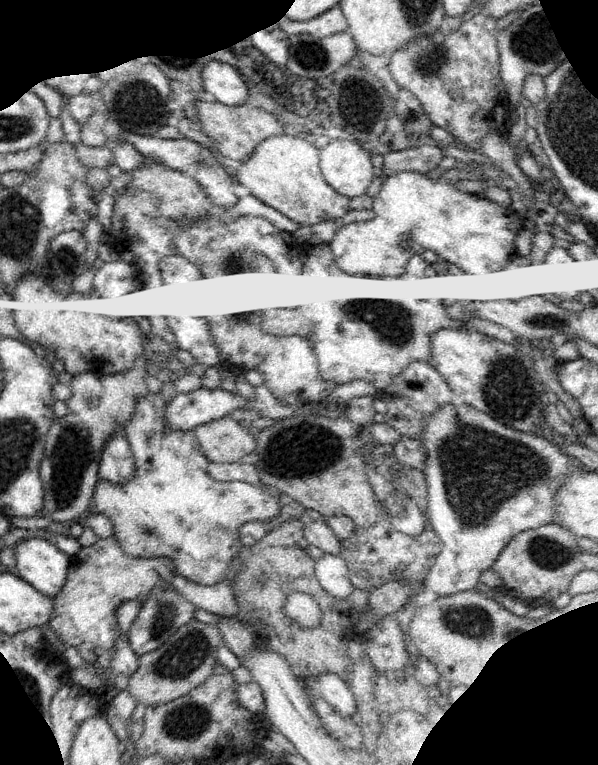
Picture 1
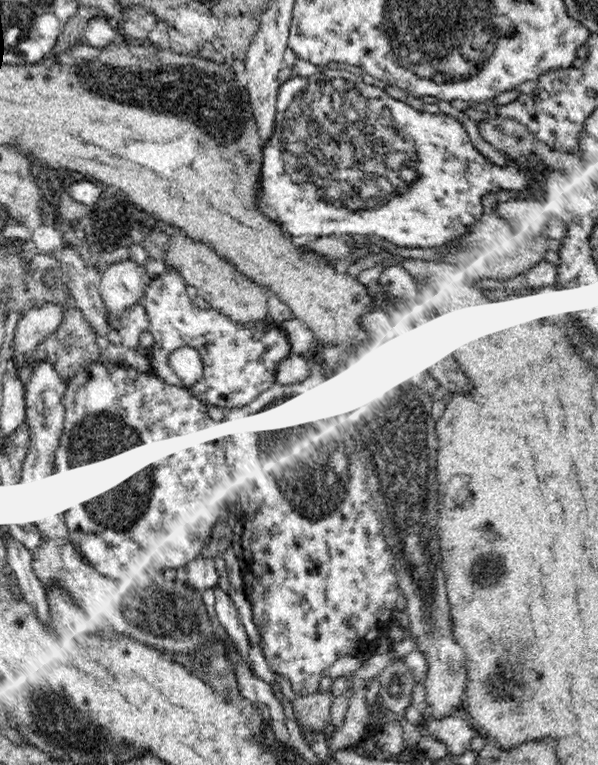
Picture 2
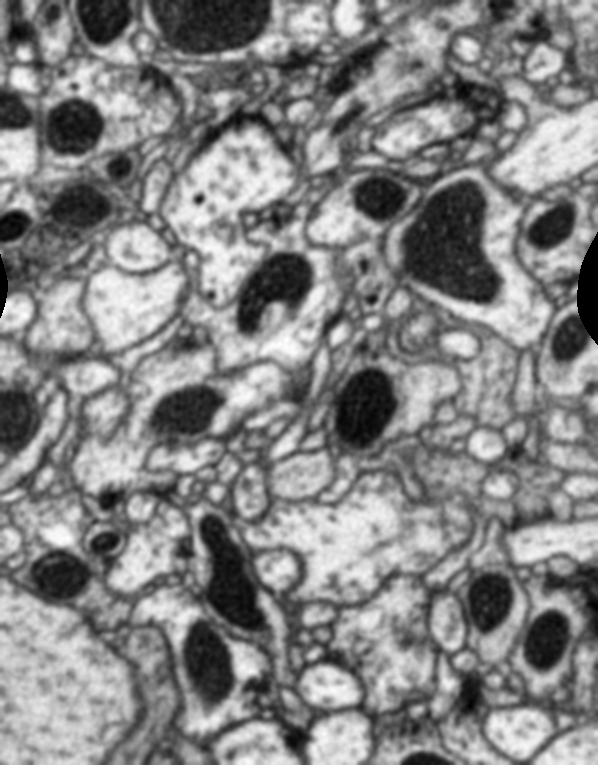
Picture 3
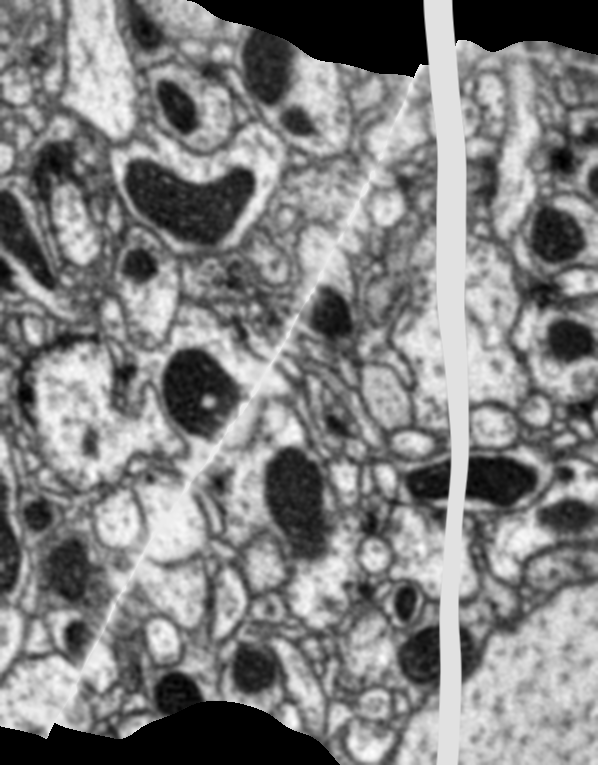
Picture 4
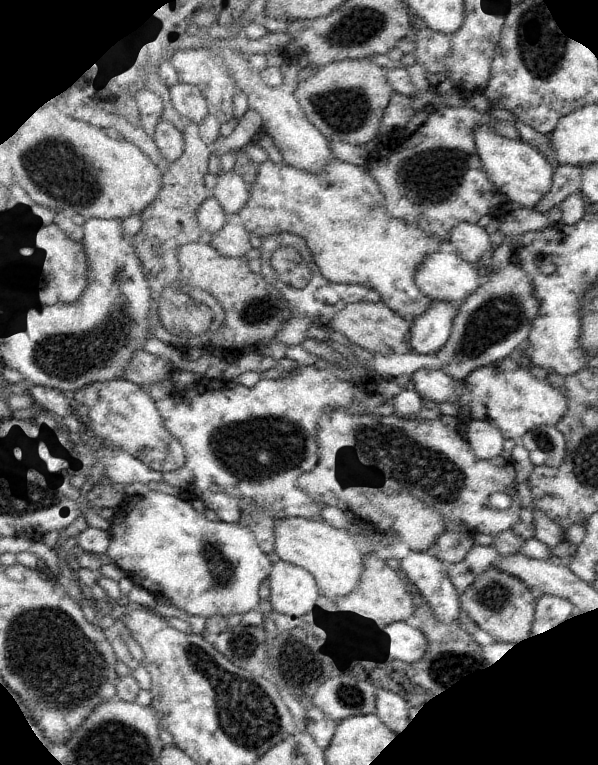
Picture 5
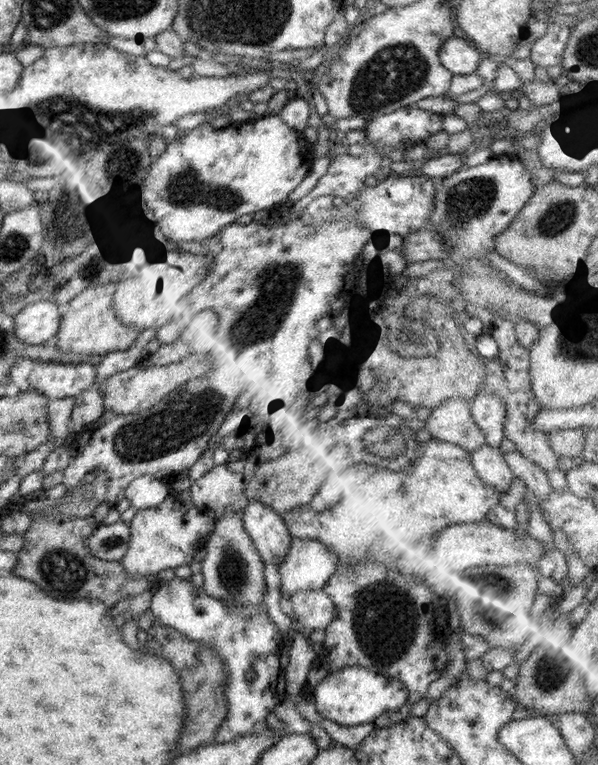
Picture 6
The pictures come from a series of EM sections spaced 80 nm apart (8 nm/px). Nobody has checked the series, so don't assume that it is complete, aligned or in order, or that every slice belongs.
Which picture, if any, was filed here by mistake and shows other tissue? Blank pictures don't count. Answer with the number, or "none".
2

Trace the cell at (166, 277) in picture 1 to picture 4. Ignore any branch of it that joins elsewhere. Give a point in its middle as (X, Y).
(344, 474)

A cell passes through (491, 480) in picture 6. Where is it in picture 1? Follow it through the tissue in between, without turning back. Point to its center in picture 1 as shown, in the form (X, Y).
(332, 574)

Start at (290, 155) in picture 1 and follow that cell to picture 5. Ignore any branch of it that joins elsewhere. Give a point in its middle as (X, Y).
(336, 562)

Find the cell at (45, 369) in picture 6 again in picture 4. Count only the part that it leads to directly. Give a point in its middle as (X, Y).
(230, 603)

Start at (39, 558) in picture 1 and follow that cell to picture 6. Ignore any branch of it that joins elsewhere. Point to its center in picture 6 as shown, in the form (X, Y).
(353, 696)

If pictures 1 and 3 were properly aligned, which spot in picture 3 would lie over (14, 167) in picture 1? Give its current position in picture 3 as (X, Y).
(8, 556)

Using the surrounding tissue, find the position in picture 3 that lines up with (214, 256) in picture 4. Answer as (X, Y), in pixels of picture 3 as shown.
(406, 269)

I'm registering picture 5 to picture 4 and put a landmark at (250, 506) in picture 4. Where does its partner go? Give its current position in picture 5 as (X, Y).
(376, 496)

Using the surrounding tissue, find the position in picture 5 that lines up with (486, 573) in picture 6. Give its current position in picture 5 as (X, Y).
(322, 123)

